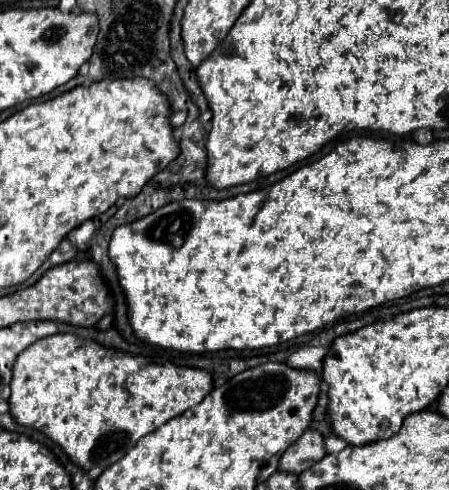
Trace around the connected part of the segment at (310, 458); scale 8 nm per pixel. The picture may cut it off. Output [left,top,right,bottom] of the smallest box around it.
[279,430,325,474]

